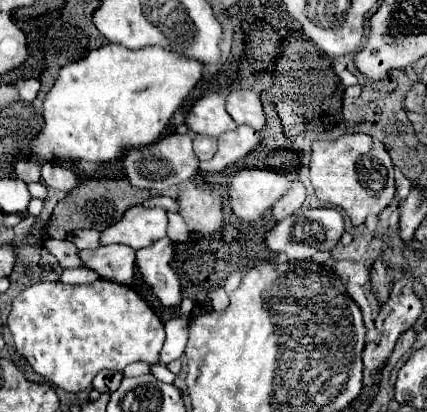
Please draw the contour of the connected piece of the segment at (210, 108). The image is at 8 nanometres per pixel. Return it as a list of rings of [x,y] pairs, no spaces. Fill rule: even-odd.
[[[217,92],[199,98],[191,106],[185,124],[195,134],[207,134],[207,136],[221,136],[223,132],[235,130],[235,122],[225,110],[225,98],[219,96]]]

